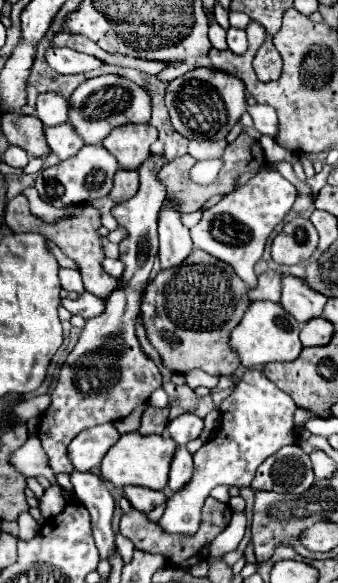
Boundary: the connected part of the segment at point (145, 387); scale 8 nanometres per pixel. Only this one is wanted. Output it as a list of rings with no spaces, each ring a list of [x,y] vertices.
[[[152,156],[144,160],[144,164],[140,164],[138,174],[138,194],[128,202],[114,204],[112,208],[112,216],[118,220],[120,226],[128,230],[128,238],[120,242],[120,260],[126,264],[124,276],[120,278],[122,284],[106,300],[104,314],[96,316],[84,326],[76,348],[70,352],[66,364],[60,370],[58,386],[50,394],[52,404],[40,418],[38,438],[42,440],[42,448],[48,454],[54,474],[72,474],[74,466],[66,456],[66,448],[72,438],[76,438],[86,428],[126,418],[162,384],[160,370],[140,350],[134,334],[134,322],[140,316],[140,298],[146,288],[154,258],[158,254],[156,220],[166,200],[166,186],[158,180],[156,162]]]

